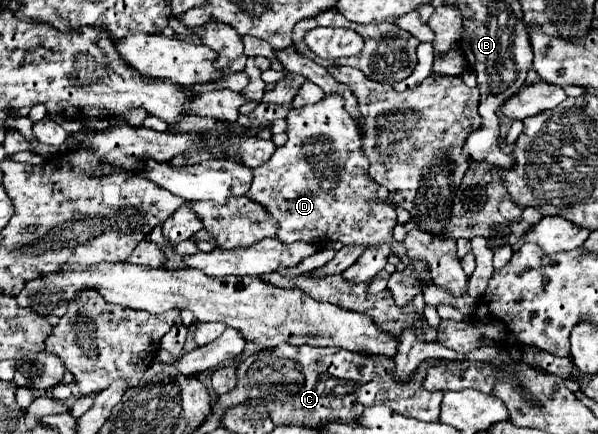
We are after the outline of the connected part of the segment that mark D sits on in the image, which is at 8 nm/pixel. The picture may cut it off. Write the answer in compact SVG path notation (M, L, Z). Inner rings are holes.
M336 93L334 95L324 95L324 99L318 101L318 103L314 103L314 105L306 105L306 107L300 107L300 109L290 109L286 121L288 121L288 131L286 131L288 133L288 141L282 147L276 149L276 153L270 157L270 161L266 161L264 165L260 165L260 167L254 169L254 179L252 179L252 185L250 185L248 193L246 193L246 197L250 197L252 201L264 205L264 209L268 209L268 213L272 213L272 217L276 217L276 221L280 223L276 237L280 241L284 241L284 243L308 241L312 245L322 245L326 241L340 241L340 243L346 243L346 245L364 245L364 247L374 247L378 243L392 241L392 254L397 255L400 257L401 262L409 265L410 259L407 259L405 246L402 243L394 243L394 239L392 239L392 227L396 225L396 211L378 201L378 195L376 195L378 183L372 181L372 177L368 175L368 167L370 165L368 165L368 159L364 157L364 153L360 151L360 137L362 135L360 135L360 129L358 129L356 121L344 109L344 99L342 97L336 97Z

